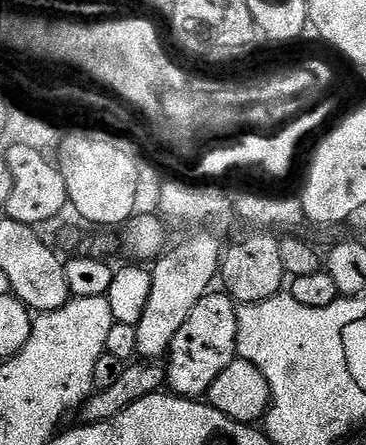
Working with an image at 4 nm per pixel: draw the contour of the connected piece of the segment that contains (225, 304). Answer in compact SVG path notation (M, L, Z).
M215 289L193 305L193 313L189 313L177 337L173 337L171 349L165 356L166 386L184 399L199 399L206 396L213 381L217 381L236 358L237 304L230 295Z

